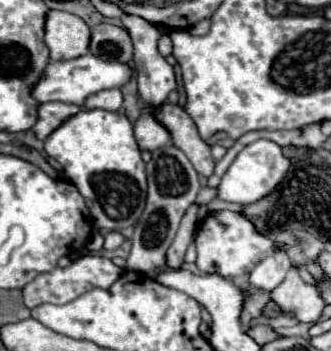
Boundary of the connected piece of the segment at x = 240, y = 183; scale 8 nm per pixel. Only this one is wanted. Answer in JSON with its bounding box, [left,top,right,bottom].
[217,139,289,205]

